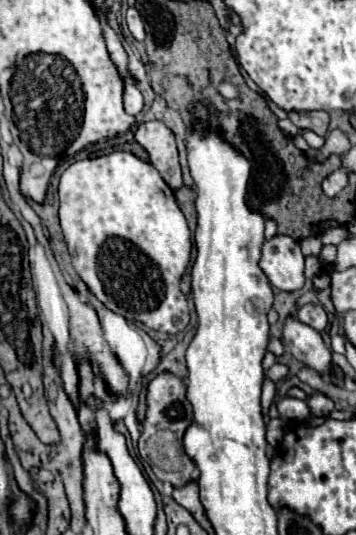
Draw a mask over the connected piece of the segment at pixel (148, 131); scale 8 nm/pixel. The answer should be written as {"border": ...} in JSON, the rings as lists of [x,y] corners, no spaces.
{"border":[[[152,120],[140,124],[134,138],[140,146],[146,148],[146,152],[150,154],[150,164],[160,172],[164,182],[172,190],[182,188],[182,172],[178,164],[174,132],[164,122]]]}

